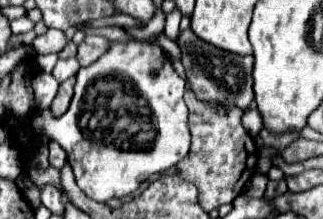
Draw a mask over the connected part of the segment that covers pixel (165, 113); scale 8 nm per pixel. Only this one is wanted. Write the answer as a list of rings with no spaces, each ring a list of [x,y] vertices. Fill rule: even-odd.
[[[131,34],[127,36],[127,42],[111,42],[107,52],[97,62],[77,72],[77,84],[71,106],[61,118],[55,118],[50,109],[37,110],[31,116],[31,130],[61,144],[73,166],[77,186],[95,202],[107,202],[133,194],[149,176],[173,168],[190,150],[188,108],[183,100],[185,80],[175,72],[167,52],[155,42],[157,36],[145,40],[139,40]],[[95,124],[129,124],[129,128],[123,128],[125,140],[121,142],[113,140],[111,136],[105,136],[105,128],[103,132],[97,132]]]

